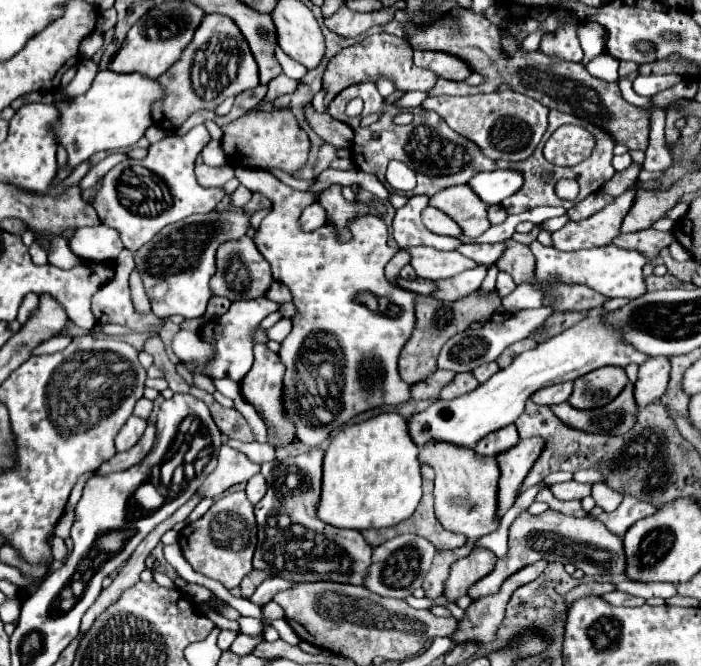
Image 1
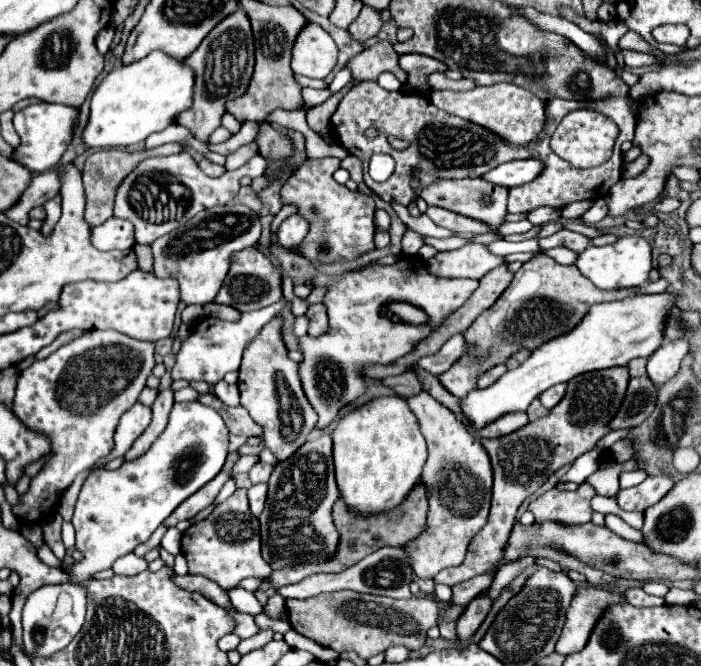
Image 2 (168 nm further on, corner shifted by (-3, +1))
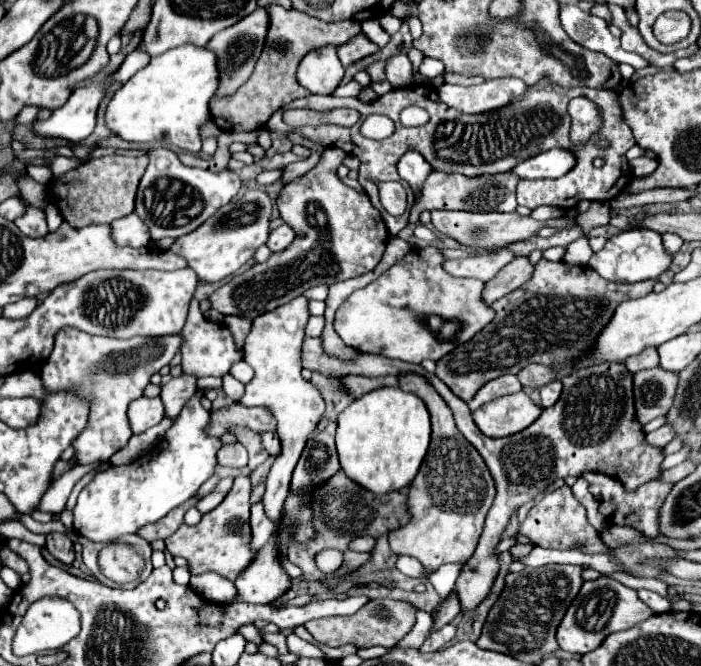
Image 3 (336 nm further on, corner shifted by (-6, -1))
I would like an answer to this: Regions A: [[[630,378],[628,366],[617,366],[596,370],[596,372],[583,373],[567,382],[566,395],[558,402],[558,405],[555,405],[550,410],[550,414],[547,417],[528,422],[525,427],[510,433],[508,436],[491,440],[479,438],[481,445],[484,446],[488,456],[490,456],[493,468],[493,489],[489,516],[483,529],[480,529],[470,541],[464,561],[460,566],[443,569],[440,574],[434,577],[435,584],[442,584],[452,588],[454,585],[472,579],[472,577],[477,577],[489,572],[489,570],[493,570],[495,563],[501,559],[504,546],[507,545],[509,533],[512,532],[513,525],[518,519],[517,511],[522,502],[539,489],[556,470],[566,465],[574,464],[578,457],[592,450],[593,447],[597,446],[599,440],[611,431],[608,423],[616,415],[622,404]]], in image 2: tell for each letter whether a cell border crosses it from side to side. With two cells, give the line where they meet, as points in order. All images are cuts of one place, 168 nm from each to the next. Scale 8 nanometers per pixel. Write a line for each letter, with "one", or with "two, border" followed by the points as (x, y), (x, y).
A: one

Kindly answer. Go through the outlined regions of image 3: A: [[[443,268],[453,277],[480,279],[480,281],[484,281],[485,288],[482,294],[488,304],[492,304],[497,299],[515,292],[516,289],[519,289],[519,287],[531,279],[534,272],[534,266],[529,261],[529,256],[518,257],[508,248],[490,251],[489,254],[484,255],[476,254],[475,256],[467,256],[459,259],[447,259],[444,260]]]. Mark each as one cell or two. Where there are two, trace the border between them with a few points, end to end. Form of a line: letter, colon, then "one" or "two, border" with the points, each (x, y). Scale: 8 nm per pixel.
A: two, border (515, 255), (493, 278), (485, 282)

